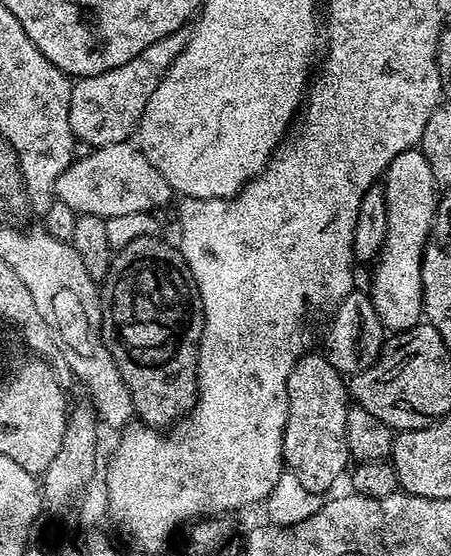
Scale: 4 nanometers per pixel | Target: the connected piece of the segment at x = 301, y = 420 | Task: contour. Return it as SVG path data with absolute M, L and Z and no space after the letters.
M310 352L304 354L295 364L295 368L291 368L291 376L287 376L287 424L285 425L285 435L283 436L283 462L286 467L295 475L299 476L299 480L303 480L303 484L308 490L313 490L316 494L324 495L325 490L329 490L341 478L341 473L348 471L351 466L351 455L349 453L349 445L347 444L347 412L351 405L350 393L347 389L346 379L339 373L333 365L325 358L324 353Z

